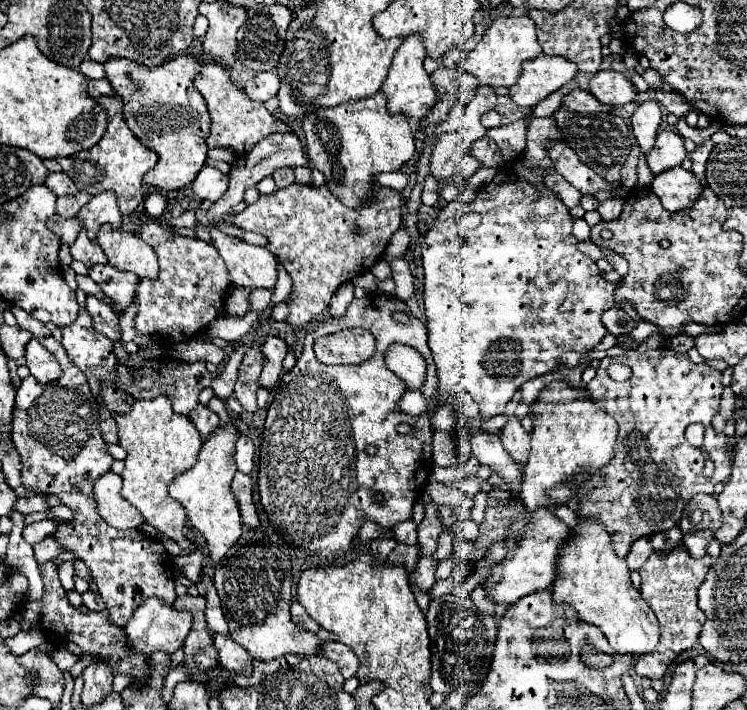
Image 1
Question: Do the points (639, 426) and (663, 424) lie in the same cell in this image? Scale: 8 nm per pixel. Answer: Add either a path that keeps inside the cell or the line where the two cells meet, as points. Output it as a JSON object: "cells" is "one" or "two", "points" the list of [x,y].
{"cells":"one","points":[[660,418]]}

